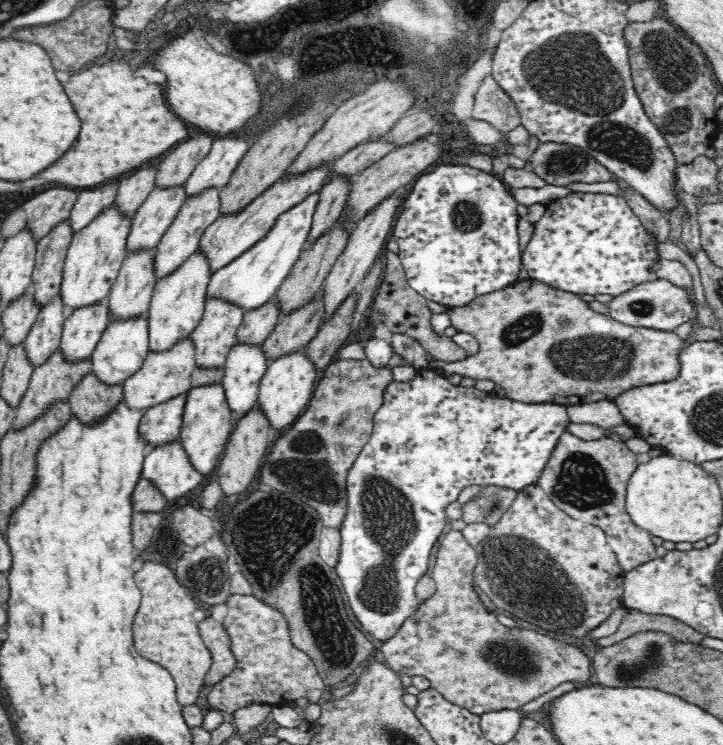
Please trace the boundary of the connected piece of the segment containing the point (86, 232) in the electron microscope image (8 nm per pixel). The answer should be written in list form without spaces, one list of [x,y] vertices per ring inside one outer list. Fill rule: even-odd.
[[[112,202],[111,206],[102,210],[80,232],[73,234],[65,258],[59,292],[64,306],[80,308],[80,306],[88,306],[88,304],[98,304],[100,300],[108,298],[128,252],[127,238],[132,221],[132,216],[122,215],[122,211],[116,207],[115,202]]]

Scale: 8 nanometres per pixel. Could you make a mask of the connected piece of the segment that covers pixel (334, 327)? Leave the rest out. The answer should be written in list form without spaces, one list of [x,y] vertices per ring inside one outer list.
[[[354,290],[330,318],[325,318],[316,336],[304,347],[305,354],[316,365],[317,370],[324,370],[336,356],[353,327],[353,316],[357,303],[357,290]]]

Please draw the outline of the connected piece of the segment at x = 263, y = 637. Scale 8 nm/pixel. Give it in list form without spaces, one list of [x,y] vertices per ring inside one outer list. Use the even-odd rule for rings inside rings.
[[[231,594],[227,598],[226,608],[226,618],[222,623],[228,637],[230,637],[230,651],[234,653],[236,666],[228,677],[212,686],[212,690],[207,696],[208,702],[214,708],[228,714],[232,714],[236,710],[248,706],[248,704],[283,706],[297,698],[308,698],[309,703],[318,702],[318,698],[325,691],[325,683],[320,678],[318,669],[312,659],[304,651],[300,651],[293,646],[284,615],[252,594]]]

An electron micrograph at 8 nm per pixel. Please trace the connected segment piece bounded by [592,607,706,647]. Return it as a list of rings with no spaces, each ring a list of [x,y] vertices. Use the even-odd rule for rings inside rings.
[[[624,607],[621,623],[615,633],[600,639],[592,639],[596,646],[607,647],[626,640],[629,636],[639,632],[665,632],[680,642],[700,644],[705,635],[684,622],[672,617],[646,614],[640,610]]]

